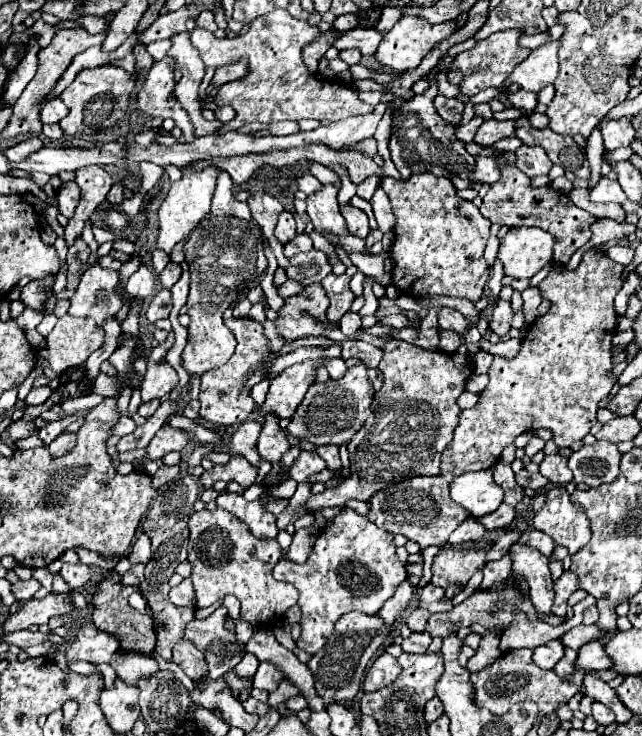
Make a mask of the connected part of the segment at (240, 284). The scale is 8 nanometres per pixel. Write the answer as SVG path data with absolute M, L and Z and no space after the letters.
M205 218L185 244L185 260L191 272L189 290L189 342L181 354L181 364L189 376L201 376L219 368L235 350L235 336L223 324L223 312L233 306L239 290L249 290L267 268L267 258L261 246L259 226L239 218Z

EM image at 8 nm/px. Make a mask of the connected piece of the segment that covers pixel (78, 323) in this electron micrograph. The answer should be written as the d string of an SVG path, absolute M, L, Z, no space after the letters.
M65 314L47 336L49 364L61 374L71 366L85 364L99 346L103 346L103 330L97 328L93 318L73 318Z

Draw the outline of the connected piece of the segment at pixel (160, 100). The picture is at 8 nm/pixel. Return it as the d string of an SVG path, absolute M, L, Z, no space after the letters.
M163 58L161 62L155 62L149 70L145 82L139 88L137 94L137 110L147 116L161 116L161 118L173 118L175 124L183 130L183 136L187 142L195 140L191 122L187 114L183 114L177 98L171 98L171 92L175 88L173 80L173 66L171 58Z

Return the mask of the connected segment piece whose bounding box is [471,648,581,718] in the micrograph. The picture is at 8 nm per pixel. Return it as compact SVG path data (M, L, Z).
M527 648L503 652L491 666L487 666L481 672L471 674L471 684L473 684L473 702L479 708L489 708L495 714L505 714L513 704L533 700L539 704L539 718L557 710L559 706L567 704L581 688L581 682L577 684L575 676L571 680L565 680L565 678L559 678L553 670L539 668L531 660L531 650L527 650Z

